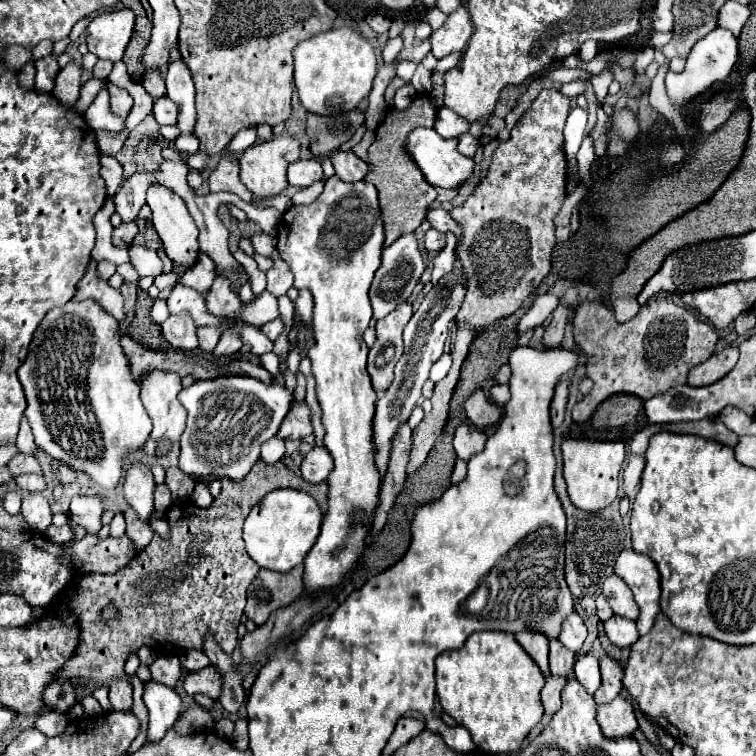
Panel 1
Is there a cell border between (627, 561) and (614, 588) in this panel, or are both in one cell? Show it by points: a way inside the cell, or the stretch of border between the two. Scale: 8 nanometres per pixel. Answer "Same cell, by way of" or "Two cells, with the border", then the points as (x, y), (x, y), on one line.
Two cells, with the border (613, 574), (620, 577), (632, 590), (640, 610), (636, 622)

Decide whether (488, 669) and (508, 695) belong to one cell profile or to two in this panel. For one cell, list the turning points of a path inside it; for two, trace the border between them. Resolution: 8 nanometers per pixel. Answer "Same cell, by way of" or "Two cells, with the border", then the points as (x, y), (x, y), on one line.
Same cell, by way of (503, 681)

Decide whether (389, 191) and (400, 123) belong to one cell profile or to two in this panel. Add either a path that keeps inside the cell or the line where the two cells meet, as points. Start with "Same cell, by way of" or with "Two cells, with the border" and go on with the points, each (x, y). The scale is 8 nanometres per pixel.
Same cell, by way of (391, 157)

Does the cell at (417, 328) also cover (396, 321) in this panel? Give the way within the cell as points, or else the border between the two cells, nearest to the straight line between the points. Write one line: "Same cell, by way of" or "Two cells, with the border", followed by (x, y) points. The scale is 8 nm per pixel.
Two cells, with the border (393, 378), (395, 377), (394, 369), (396, 368), (396, 363), (400, 360), (403, 353), (403, 332), (408, 321), (412, 318), (413, 311)

